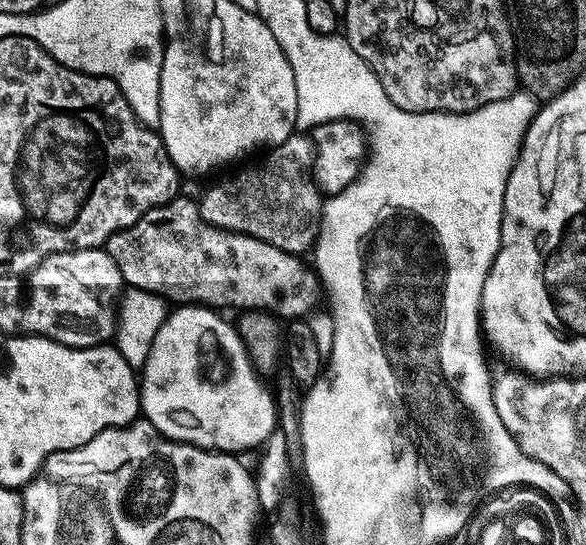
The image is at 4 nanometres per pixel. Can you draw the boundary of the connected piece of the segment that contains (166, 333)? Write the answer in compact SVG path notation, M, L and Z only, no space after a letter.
M203 304L188 305L192 306L173 309L169 313L162 328L158 328L158 336L154 336L150 344L150 356L146 356L146 364L138 378L143 417L154 424L160 434L202 450L241 452L255 446L263 447L278 426L277 404L272 403L271 394L252 369L235 325L219 318L215 309Z

